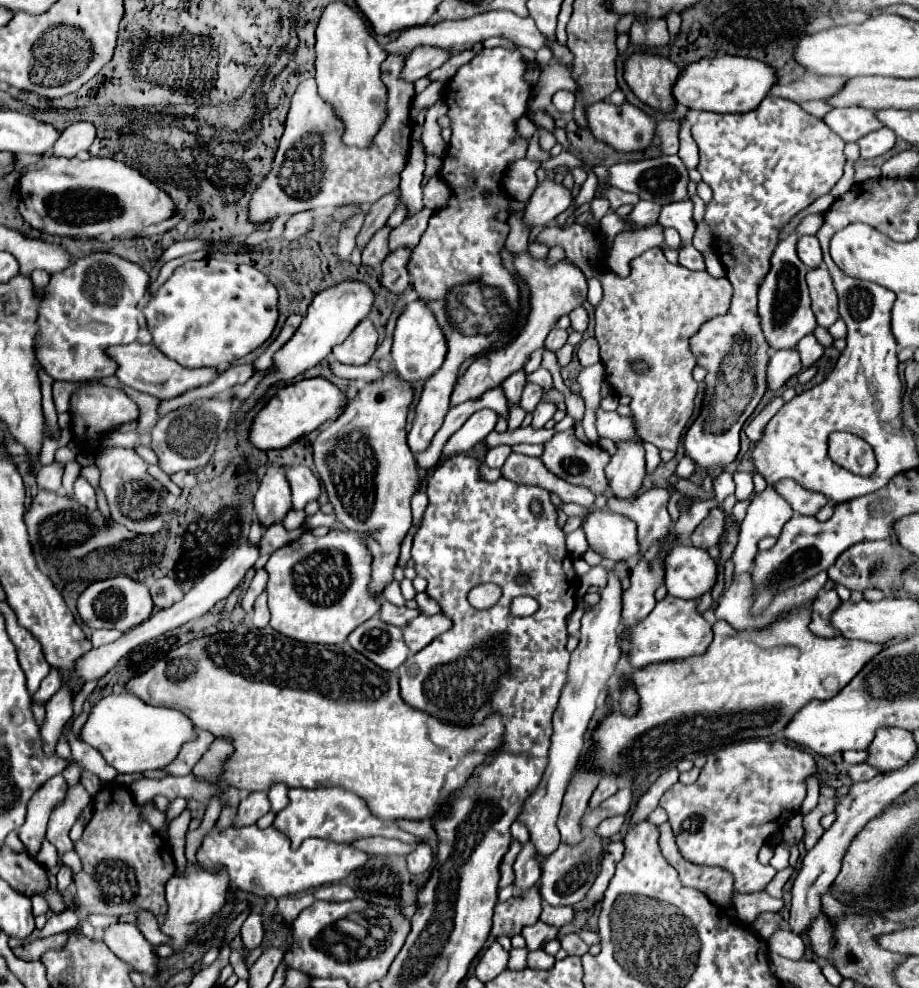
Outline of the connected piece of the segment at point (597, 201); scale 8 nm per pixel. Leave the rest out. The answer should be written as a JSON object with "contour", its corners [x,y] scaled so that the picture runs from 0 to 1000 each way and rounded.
{"contour":[[[646,200],[642,209],[644,209],[644,219],[649,219],[649,223],[653,223],[664,215],[664,204],[659,200]]]}

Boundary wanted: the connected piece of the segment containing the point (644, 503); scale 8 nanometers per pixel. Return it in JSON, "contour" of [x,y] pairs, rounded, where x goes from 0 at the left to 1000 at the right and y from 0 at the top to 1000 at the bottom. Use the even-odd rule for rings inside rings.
{"contour":[[[709,494],[690,506],[670,506],[662,496],[657,498],[657,502],[662,506],[664,516],[672,516],[675,520],[688,524],[694,530],[694,563],[699,563],[712,549],[720,547],[729,538],[731,524],[725,516],[729,506],[725,494]]]}

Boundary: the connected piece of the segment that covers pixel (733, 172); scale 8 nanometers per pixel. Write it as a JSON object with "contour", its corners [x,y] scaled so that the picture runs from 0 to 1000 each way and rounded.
{"contour":[[[834,97],[827,103],[827,107],[814,115],[762,113],[753,128],[753,136],[762,150],[760,174],[764,176],[764,182],[770,184],[777,192],[775,204],[768,206],[766,223],[777,241],[777,255],[781,257],[783,265],[790,271],[790,281],[799,289],[794,316],[766,326],[762,330],[762,334],[751,342],[751,352],[753,352],[753,358],[757,360],[757,368],[770,374],[770,379],[766,383],[770,397],[773,397],[773,393],[777,397],[773,401],[773,407],[762,415],[762,421],[755,425],[755,429],[749,433],[749,437],[744,441],[744,460],[755,466],[757,474],[773,478],[777,474],[788,474],[801,466],[801,462],[805,457],[805,435],[807,435],[812,423],[818,419],[818,413],[823,413],[823,409],[829,405],[829,401],[835,396],[834,376],[838,350],[831,344],[831,338],[827,332],[823,300],[825,300],[825,291],[827,291],[831,279],[838,273],[838,259],[847,247],[849,235],[855,231],[855,227],[868,215],[873,215],[888,200],[892,200],[905,192],[905,188],[918,176],[916,170],[918,170],[921,158],[918,158],[918,142],[914,138],[910,138],[910,134],[897,121],[890,121],[890,119],[877,115],[862,101],[853,101],[853,99],[844,99],[844,97]]]}

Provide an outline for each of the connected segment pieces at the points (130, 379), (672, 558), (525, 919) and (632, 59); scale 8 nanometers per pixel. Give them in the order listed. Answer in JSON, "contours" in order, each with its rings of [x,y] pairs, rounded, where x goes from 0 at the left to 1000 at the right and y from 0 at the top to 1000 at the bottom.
{"contours":[[[[137,348],[137,350],[122,350],[118,352],[118,358],[128,366],[128,377],[126,381],[131,383],[133,389],[150,395],[150,397],[159,397],[165,399],[172,405],[178,403],[192,403],[196,399],[200,399],[202,395],[215,393],[215,391],[224,391],[229,389],[239,374],[237,372],[200,372],[194,366],[185,364],[183,360],[178,360],[168,348]]],[[[740,551],[725,565],[725,595],[733,605],[757,607],[779,591],[779,569],[768,557]]],[[[579,899],[579,903],[575,903],[575,907],[570,907],[570,911],[561,911],[555,909],[548,915],[540,915],[538,919],[538,937],[533,941],[533,945],[538,949],[542,947],[561,947],[566,945],[566,941],[572,935],[581,935],[590,923],[590,911],[588,911],[588,903],[585,899]]],[[[691,52],[680,63],[678,77],[699,105],[723,115],[736,111],[731,87],[740,71],[727,59],[707,52]]]]}

